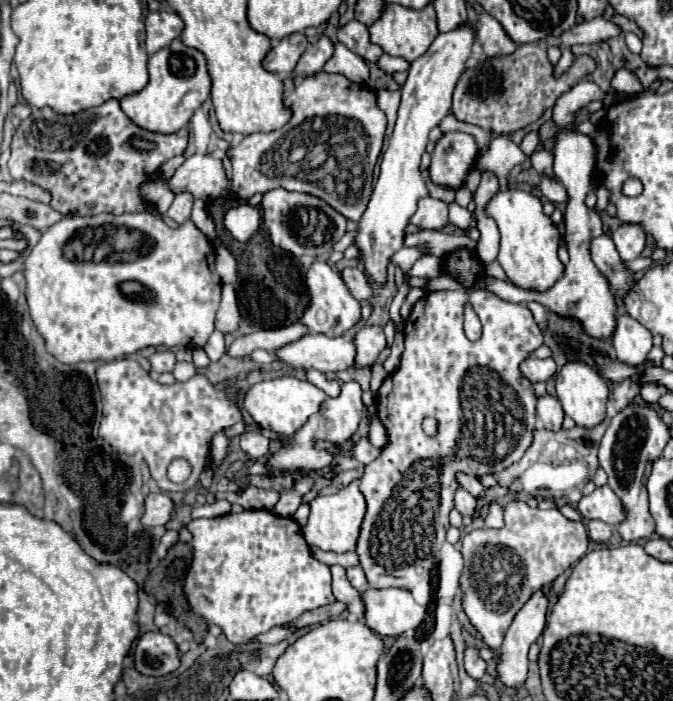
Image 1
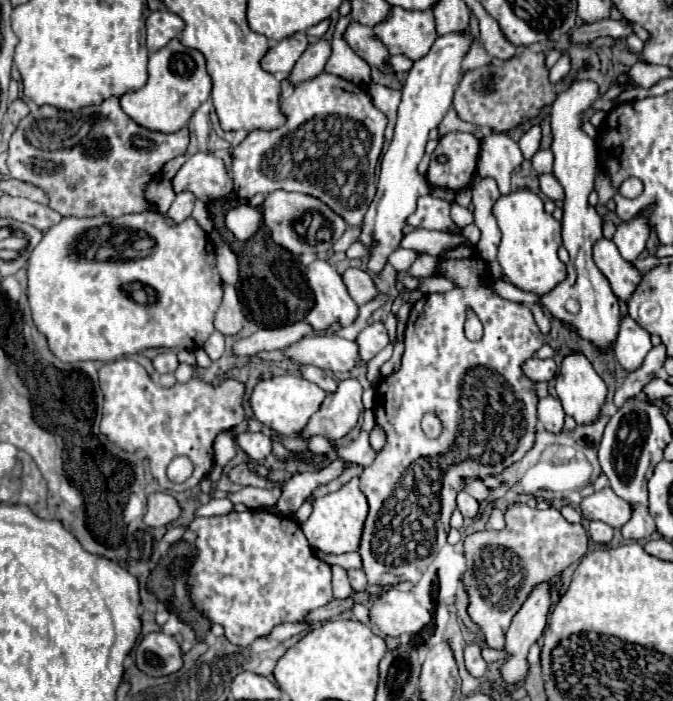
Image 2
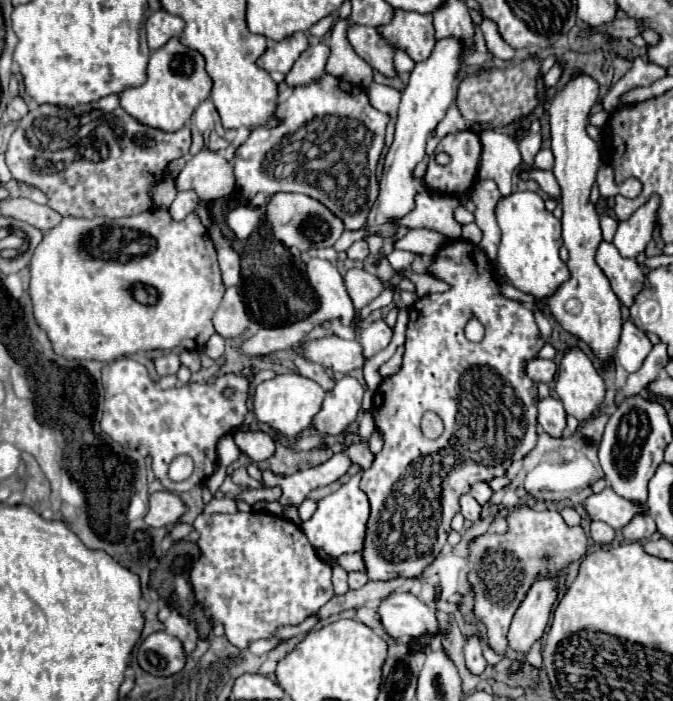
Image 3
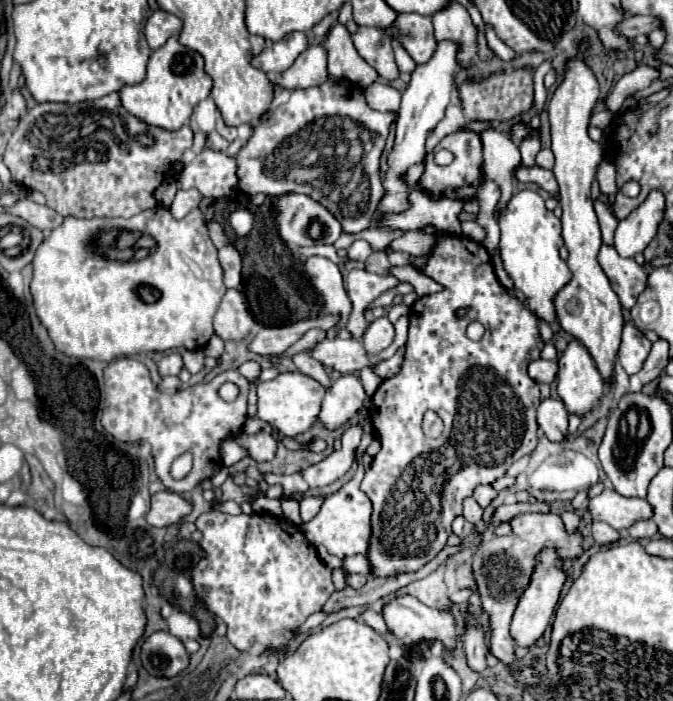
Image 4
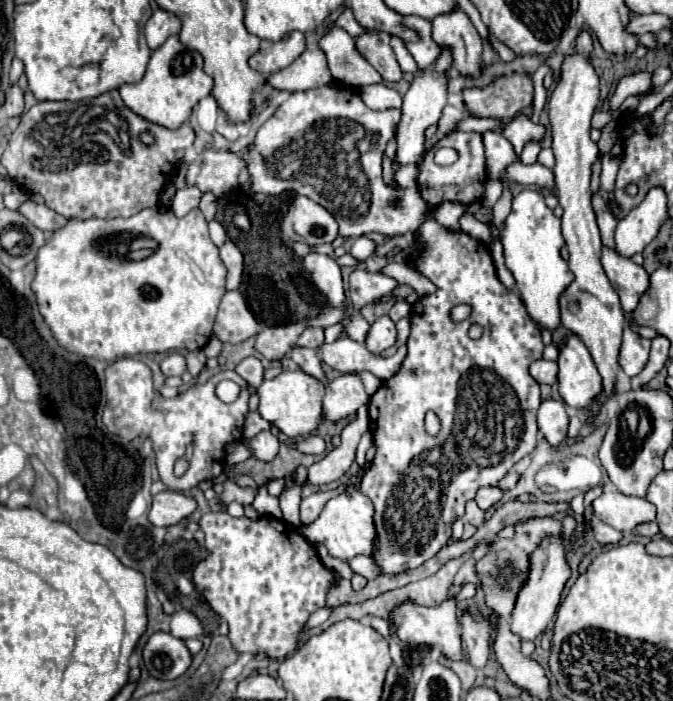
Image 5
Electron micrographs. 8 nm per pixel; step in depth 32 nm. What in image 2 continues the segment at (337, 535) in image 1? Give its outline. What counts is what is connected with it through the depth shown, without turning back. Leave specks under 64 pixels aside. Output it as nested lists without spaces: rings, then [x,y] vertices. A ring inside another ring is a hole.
[[[355,477],[338,492],[314,500],[314,512],[302,524],[302,532],[306,534],[312,548],[318,548],[326,554],[356,552],[360,548],[360,536],[364,532],[366,516],[368,516],[368,500],[364,492],[360,492],[359,478]]]

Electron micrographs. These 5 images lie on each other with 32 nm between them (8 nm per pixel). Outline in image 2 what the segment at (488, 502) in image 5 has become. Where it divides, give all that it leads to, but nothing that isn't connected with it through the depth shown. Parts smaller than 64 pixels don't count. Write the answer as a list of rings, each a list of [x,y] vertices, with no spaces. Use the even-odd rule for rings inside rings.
[[[468,480],[466,482],[466,492],[470,496],[474,496],[478,502],[484,502],[488,498],[488,494],[490,494],[490,488],[482,480]]]

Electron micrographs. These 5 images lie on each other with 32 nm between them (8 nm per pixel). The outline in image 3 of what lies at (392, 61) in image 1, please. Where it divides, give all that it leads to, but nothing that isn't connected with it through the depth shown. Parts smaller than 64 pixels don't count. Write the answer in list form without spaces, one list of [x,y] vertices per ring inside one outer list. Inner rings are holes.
[[[396,52],[396,54],[394,54],[394,64],[396,64],[398,74],[410,72],[410,70],[414,68],[414,60],[412,60],[406,52]]]

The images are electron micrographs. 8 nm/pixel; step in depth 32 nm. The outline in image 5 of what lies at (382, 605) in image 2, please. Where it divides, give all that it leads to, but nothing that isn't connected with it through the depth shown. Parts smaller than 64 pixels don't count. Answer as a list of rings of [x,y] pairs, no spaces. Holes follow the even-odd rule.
[[[454,584],[448,592],[448,600],[442,602],[442,606],[438,608],[424,608],[424,606],[414,606],[410,602],[394,608],[392,612],[392,622],[396,624],[396,632],[398,638],[404,640],[410,646],[430,646],[430,648],[440,648],[440,652],[448,658],[448,660],[468,660],[468,652],[464,652],[464,642],[460,638],[460,626],[456,620],[456,600],[454,596],[462,590],[462,584]]]

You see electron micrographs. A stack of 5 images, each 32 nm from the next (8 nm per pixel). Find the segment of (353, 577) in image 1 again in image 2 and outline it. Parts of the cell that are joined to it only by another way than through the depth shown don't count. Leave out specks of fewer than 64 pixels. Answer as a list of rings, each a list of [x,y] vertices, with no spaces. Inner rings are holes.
[[[348,570],[348,580],[350,580],[350,586],[354,590],[362,590],[368,584],[368,580],[366,580],[366,576],[364,576],[362,570]]]

